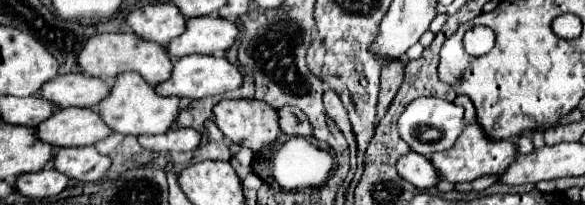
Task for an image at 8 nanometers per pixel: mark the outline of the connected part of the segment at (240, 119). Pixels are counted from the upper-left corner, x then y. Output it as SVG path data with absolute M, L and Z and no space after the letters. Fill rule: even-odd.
M224 99L218 105L214 105L212 111L214 111L214 123L224 133L224 137L230 139L234 145L242 145L242 147L252 149L254 153L260 151L262 147L272 145L280 135L278 113L276 113L276 109L272 109L264 101L258 101L258 99Z

